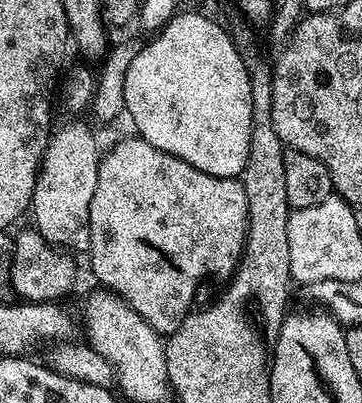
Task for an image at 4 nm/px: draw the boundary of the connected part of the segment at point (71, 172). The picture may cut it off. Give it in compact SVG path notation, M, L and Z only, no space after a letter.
M73 122L61 130L56 129L47 139L47 147L43 153L43 160L39 163L39 175L35 181L35 191L31 197L29 218L32 218L34 229L51 246L62 248L67 252L75 250L86 251L89 247L89 204L93 200L93 192L97 188L97 172L101 149L95 143L91 130L79 122Z

